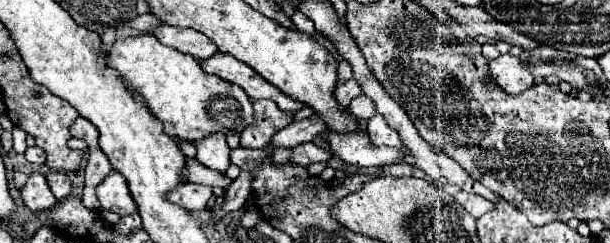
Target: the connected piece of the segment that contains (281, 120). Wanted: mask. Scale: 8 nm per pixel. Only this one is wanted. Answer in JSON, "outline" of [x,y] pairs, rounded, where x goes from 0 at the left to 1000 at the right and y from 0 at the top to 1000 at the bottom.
{"outline":[[[420,412],[416,420],[416,477],[420,510],[407,519],[393,551],[397,609],[436,609],[446,584],[446,560],[482,502],[479,461],[459,453],[446,412]]]}

